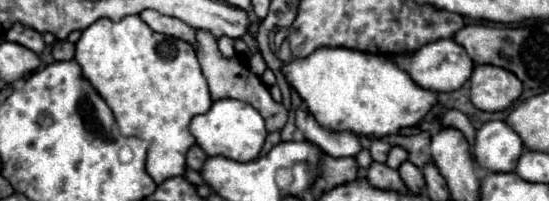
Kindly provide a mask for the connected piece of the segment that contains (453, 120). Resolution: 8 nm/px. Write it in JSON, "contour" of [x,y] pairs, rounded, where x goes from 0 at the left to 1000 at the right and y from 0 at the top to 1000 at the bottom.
{"contour":[[[821,537],[821,547],[814,547],[814,557],[803,577],[803,617],[807,617],[807,627],[811,627],[811,607],[814,607],[814,627],[840,647],[840,657],[854,687],[854,716],[858,726],[863,716],[867,647],[862,647],[862,627],[858,627],[854,587],[851,587],[843,557],[825,547],[825,537]]]}

